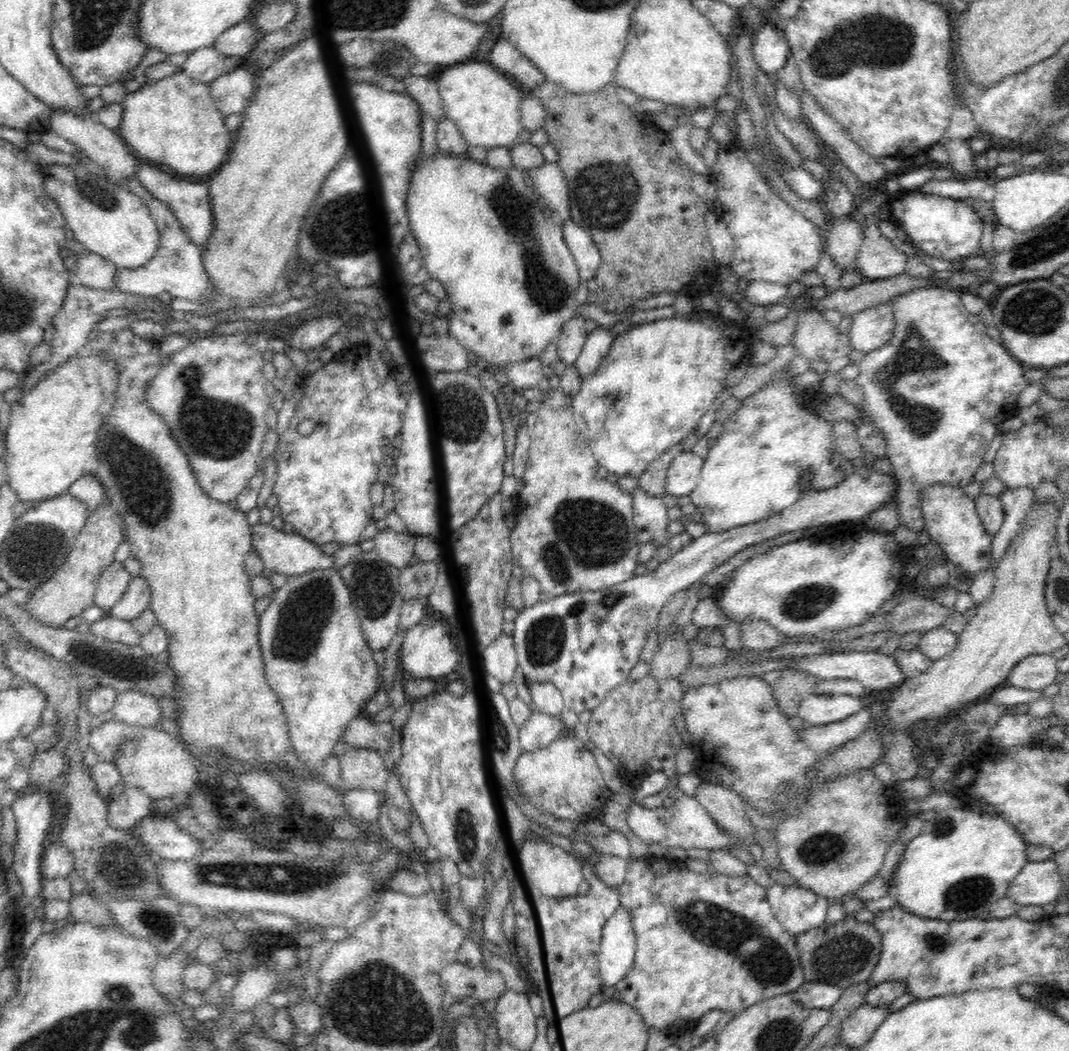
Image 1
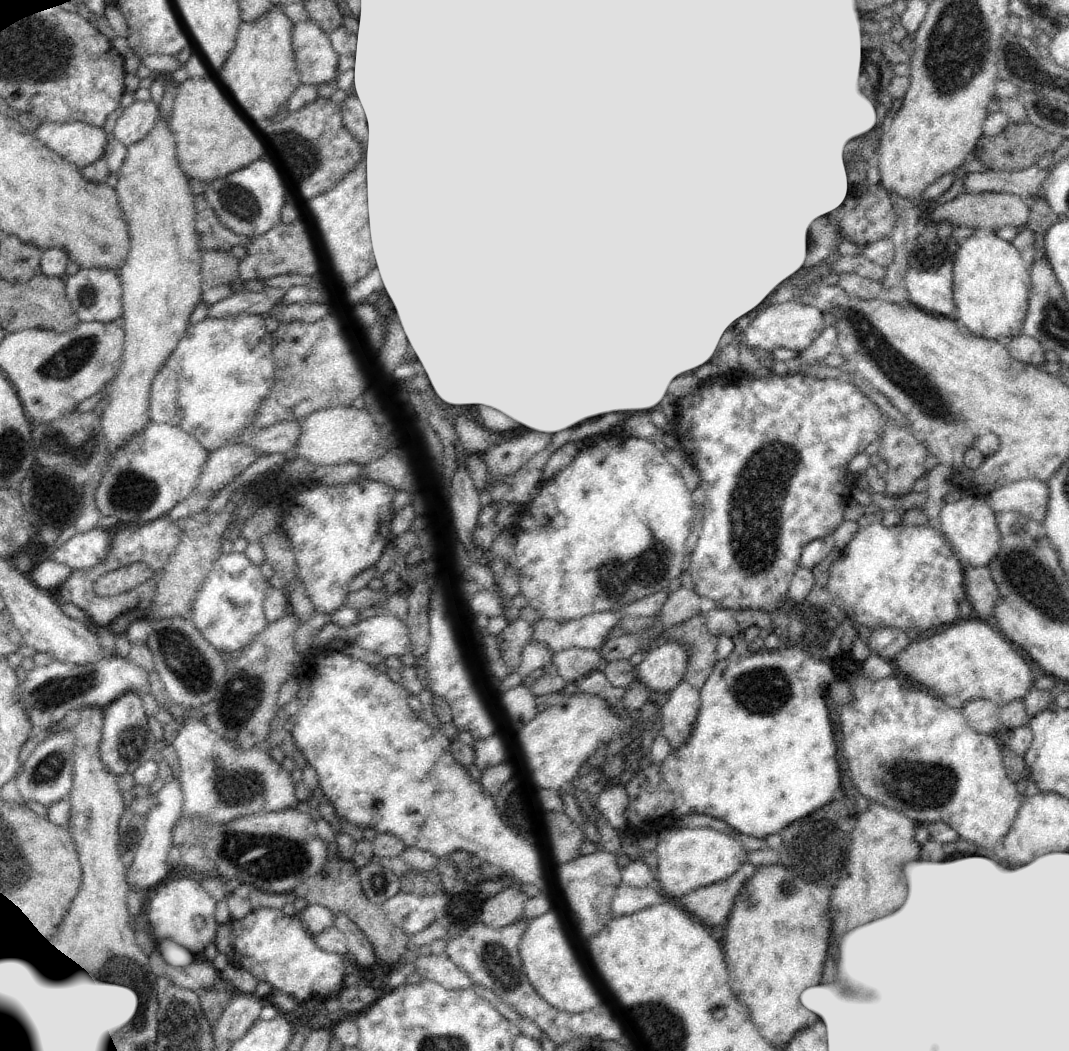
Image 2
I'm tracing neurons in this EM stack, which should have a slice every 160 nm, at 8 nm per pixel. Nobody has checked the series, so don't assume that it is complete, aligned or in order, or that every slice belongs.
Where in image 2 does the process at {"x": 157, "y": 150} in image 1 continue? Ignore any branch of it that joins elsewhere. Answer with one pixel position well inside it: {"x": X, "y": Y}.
{"x": 971, "y": 661}

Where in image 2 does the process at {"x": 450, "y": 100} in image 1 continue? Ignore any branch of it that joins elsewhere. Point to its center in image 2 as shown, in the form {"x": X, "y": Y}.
{"x": 689, "y": 858}

